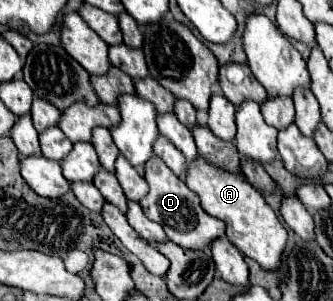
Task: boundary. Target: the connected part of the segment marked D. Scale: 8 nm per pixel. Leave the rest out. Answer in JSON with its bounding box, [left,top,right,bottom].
[139,156,225,250]

